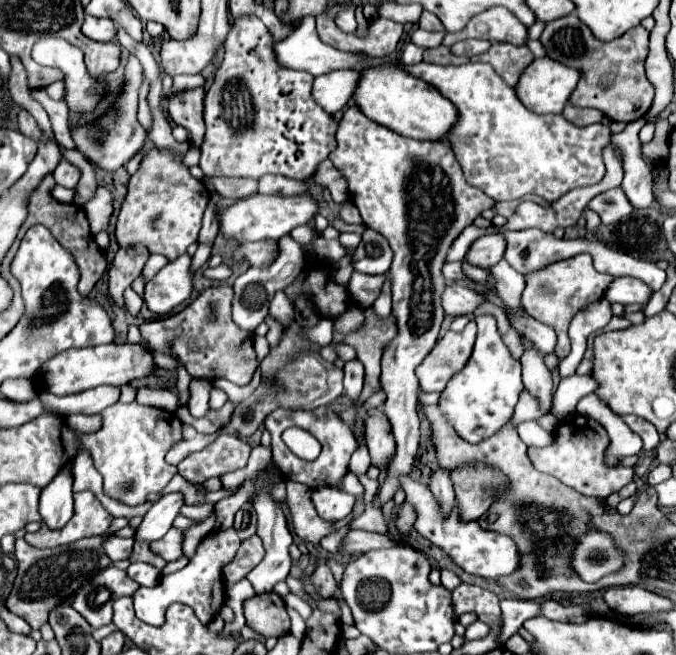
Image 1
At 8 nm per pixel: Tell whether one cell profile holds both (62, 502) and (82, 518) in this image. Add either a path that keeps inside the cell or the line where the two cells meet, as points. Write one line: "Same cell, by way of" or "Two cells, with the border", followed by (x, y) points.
Two cells, with the border (42, 524), (45, 524), (47, 527), (49, 527), (49, 529), (52, 530), (62, 529), (71, 520), (71, 517), (73, 517), (74, 492)

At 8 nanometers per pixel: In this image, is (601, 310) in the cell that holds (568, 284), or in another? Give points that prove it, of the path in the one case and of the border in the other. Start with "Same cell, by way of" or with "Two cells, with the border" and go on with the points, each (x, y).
Two cells, with the border (560, 360), (565, 359), (571, 350), (568, 330), (573, 317), (580, 311), (580, 308), (586, 307), (590, 302), (604, 298)

